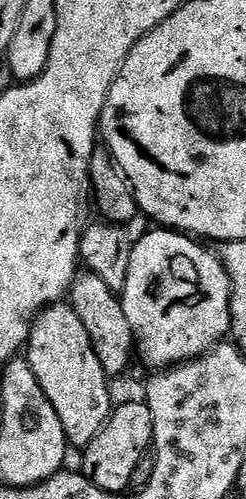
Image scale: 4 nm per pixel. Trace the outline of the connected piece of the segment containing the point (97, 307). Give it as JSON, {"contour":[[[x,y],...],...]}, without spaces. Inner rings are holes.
{"contour":[[[82,270],[74,277],[68,303],[76,310],[80,322],[84,322],[84,330],[88,330],[88,338],[92,338],[92,350],[96,350],[96,358],[100,358],[100,366],[104,366],[107,377],[124,375],[130,359],[135,359],[136,341],[132,326],[128,326],[128,318],[124,318],[119,293],[108,290],[107,284],[96,278],[96,274]]]}

